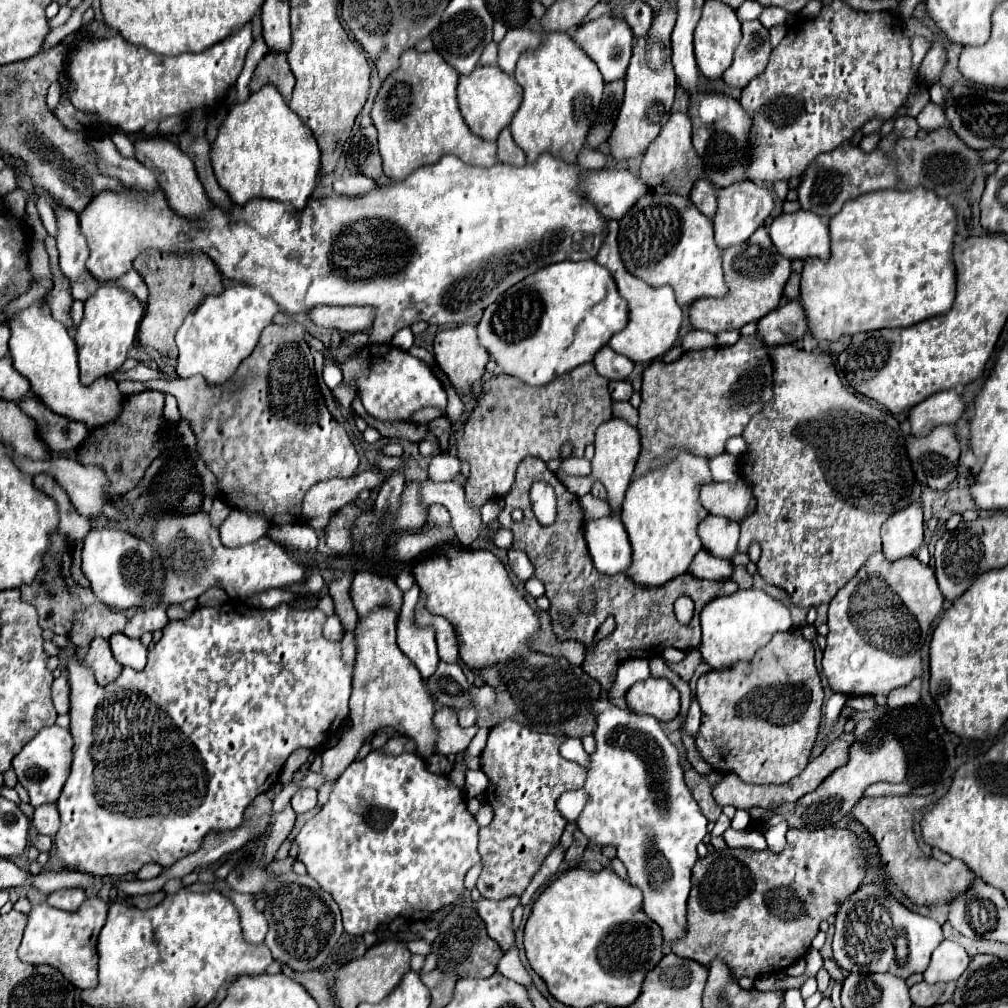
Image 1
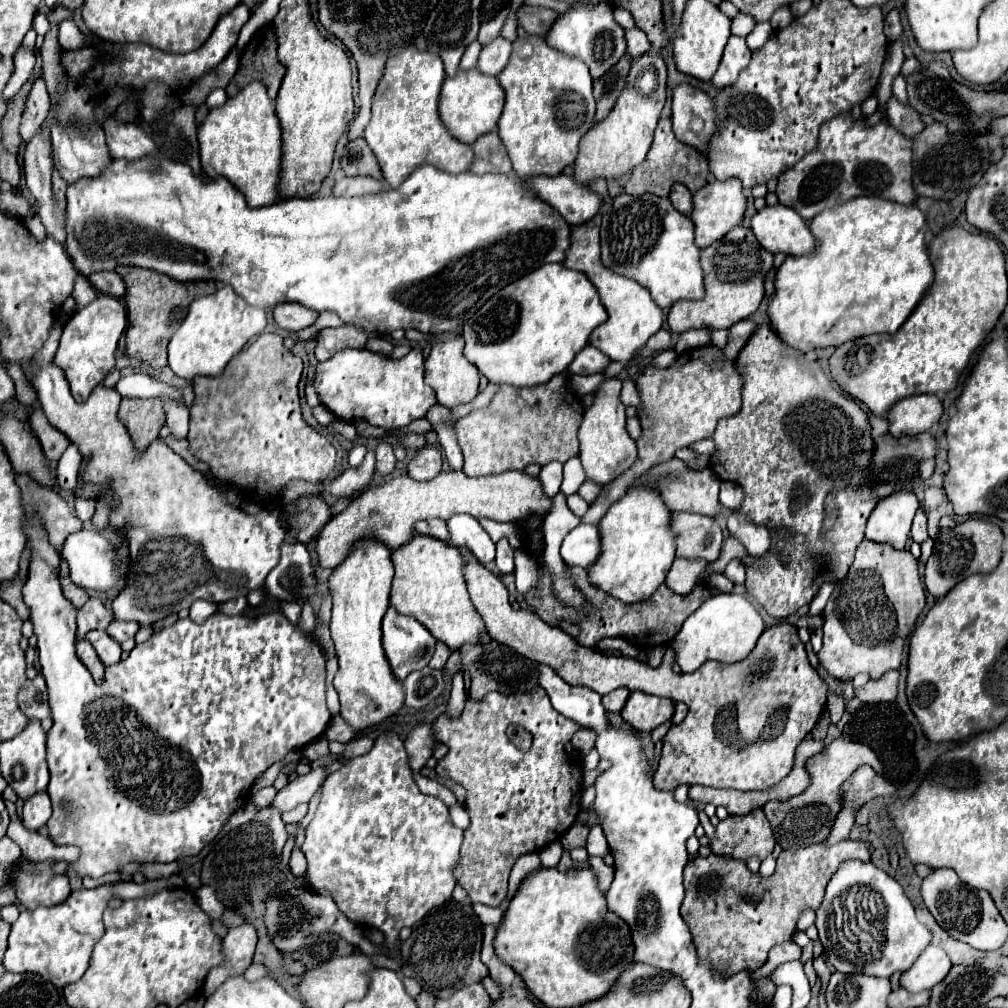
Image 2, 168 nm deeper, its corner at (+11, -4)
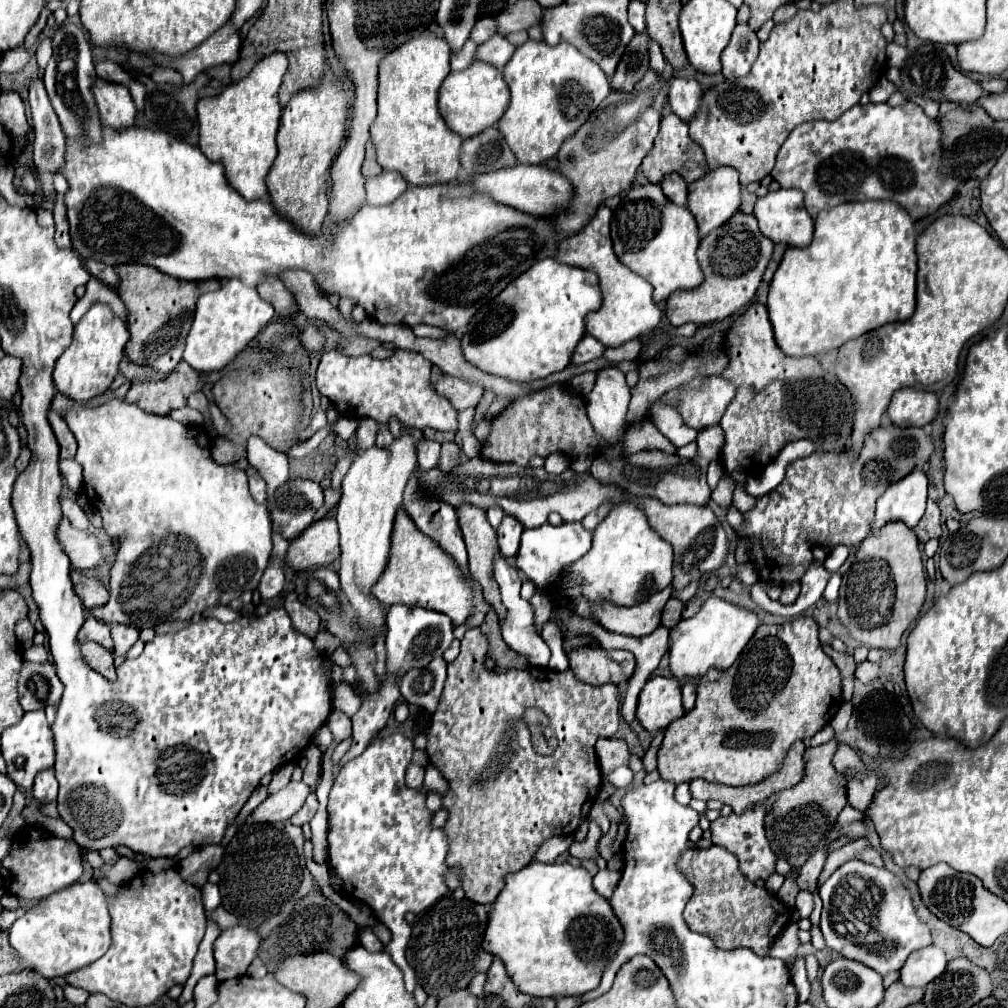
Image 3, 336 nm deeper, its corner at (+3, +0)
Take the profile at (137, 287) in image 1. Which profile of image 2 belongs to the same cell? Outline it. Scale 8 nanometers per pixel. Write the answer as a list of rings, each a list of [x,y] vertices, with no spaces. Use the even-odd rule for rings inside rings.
[[[94,272],[94,274],[90,274],[88,280],[92,282],[92,286],[98,292],[110,294],[114,298],[122,298],[126,294],[126,286],[116,272]]]

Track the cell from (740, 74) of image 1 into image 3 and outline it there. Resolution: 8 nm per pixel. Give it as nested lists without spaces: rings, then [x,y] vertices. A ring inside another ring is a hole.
[[[738,24],[734,34],[722,52],[722,74],[726,80],[734,80],[746,76],[758,58],[758,38],[756,32],[750,30],[746,24]]]

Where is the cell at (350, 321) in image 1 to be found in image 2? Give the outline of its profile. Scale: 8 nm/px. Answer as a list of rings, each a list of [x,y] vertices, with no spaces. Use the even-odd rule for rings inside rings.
[[[278,304],[278,308],[274,308],[272,314],[274,322],[288,332],[298,332],[306,326],[312,326],[318,318],[318,312],[302,308],[300,304]]]

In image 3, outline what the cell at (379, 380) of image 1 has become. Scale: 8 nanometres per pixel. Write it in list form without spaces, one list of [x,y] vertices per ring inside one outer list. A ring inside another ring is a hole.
[[[330,350],[322,356],[316,370],[316,386],[322,396],[326,396],[332,406],[344,418],[374,418],[376,422],[388,424],[392,416],[400,420],[404,428],[436,428],[456,432],[456,410],[450,402],[436,394],[430,386],[430,368],[432,362],[418,352],[398,350],[386,360],[366,356],[344,356],[338,350]]]

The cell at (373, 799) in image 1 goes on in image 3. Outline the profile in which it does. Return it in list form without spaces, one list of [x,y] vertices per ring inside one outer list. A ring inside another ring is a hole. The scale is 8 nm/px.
[[[384,732],[380,734],[360,756],[344,764],[344,768],[338,772],[334,786],[330,790],[328,798],[328,864],[334,870],[334,874],[340,878],[340,894],[346,900],[356,900],[360,904],[366,904],[374,916],[386,924],[392,932],[392,942],[384,946],[384,950],[390,954],[392,962],[402,970],[406,980],[406,990],[412,992],[416,986],[416,974],[406,962],[406,946],[412,934],[410,924],[406,922],[406,914],[414,912],[420,914],[422,910],[436,904],[440,898],[450,894],[450,888],[446,884],[448,864],[448,836],[442,828],[432,826],[434,812],[426,808],[426,790],[424,788],[408,788],[404,784],[404,770],[412,760],[414,744],[408,736],[402,732]]]

